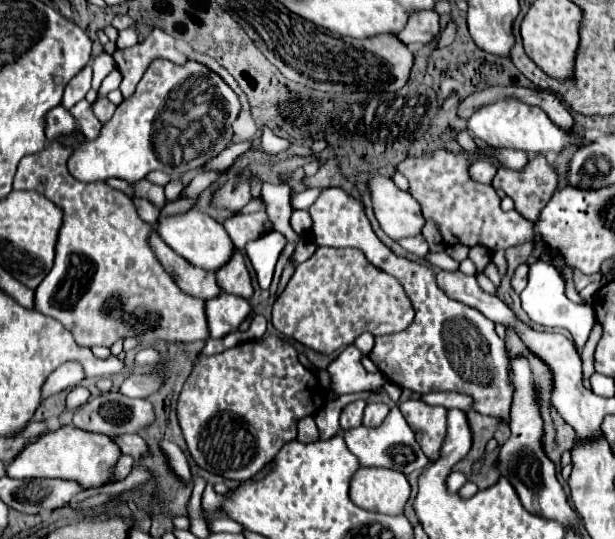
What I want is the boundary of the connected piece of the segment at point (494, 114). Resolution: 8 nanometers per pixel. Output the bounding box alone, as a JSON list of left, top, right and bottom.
[466,98,582,154]

